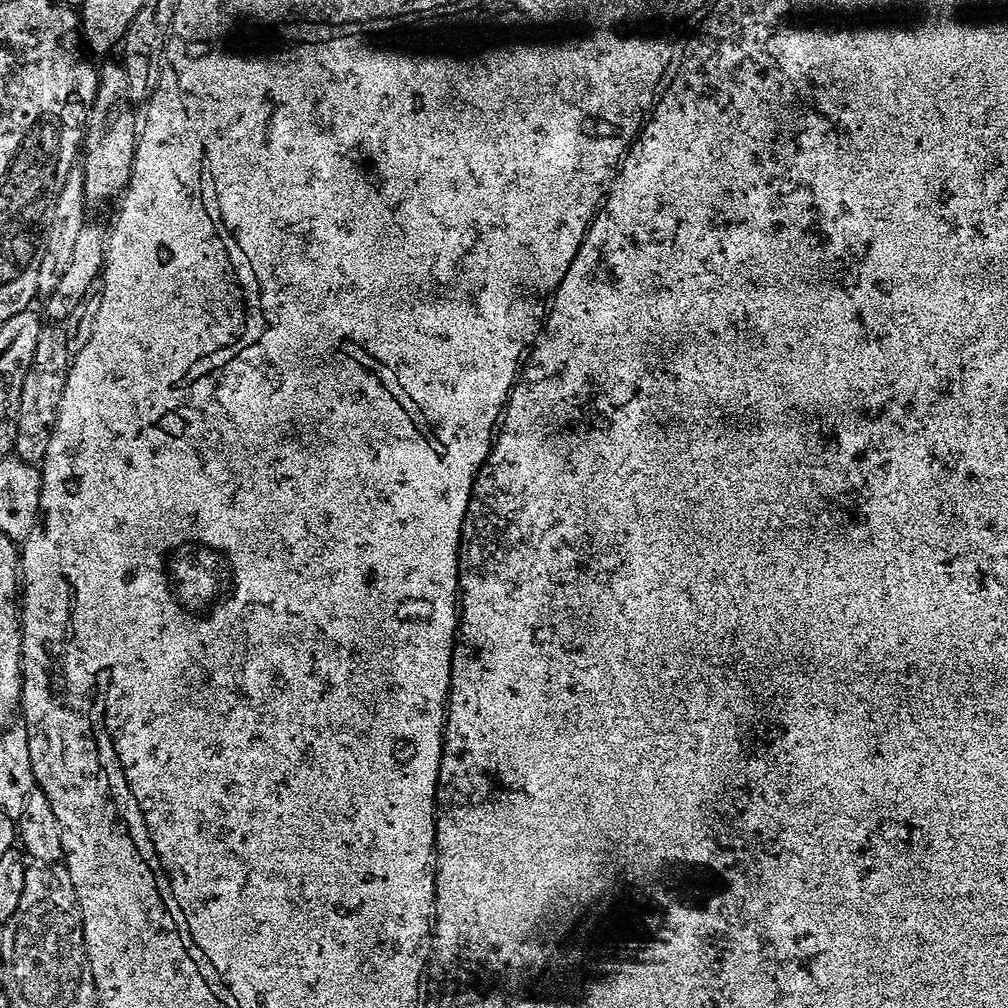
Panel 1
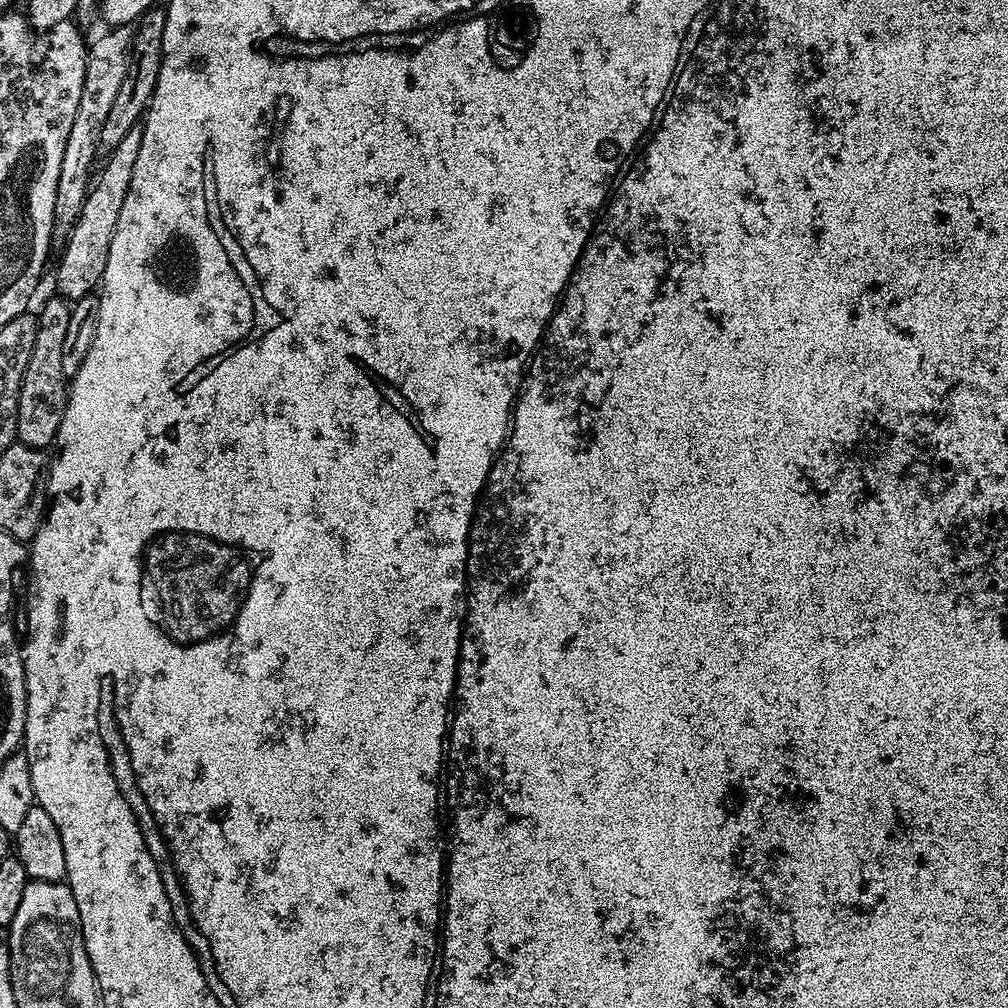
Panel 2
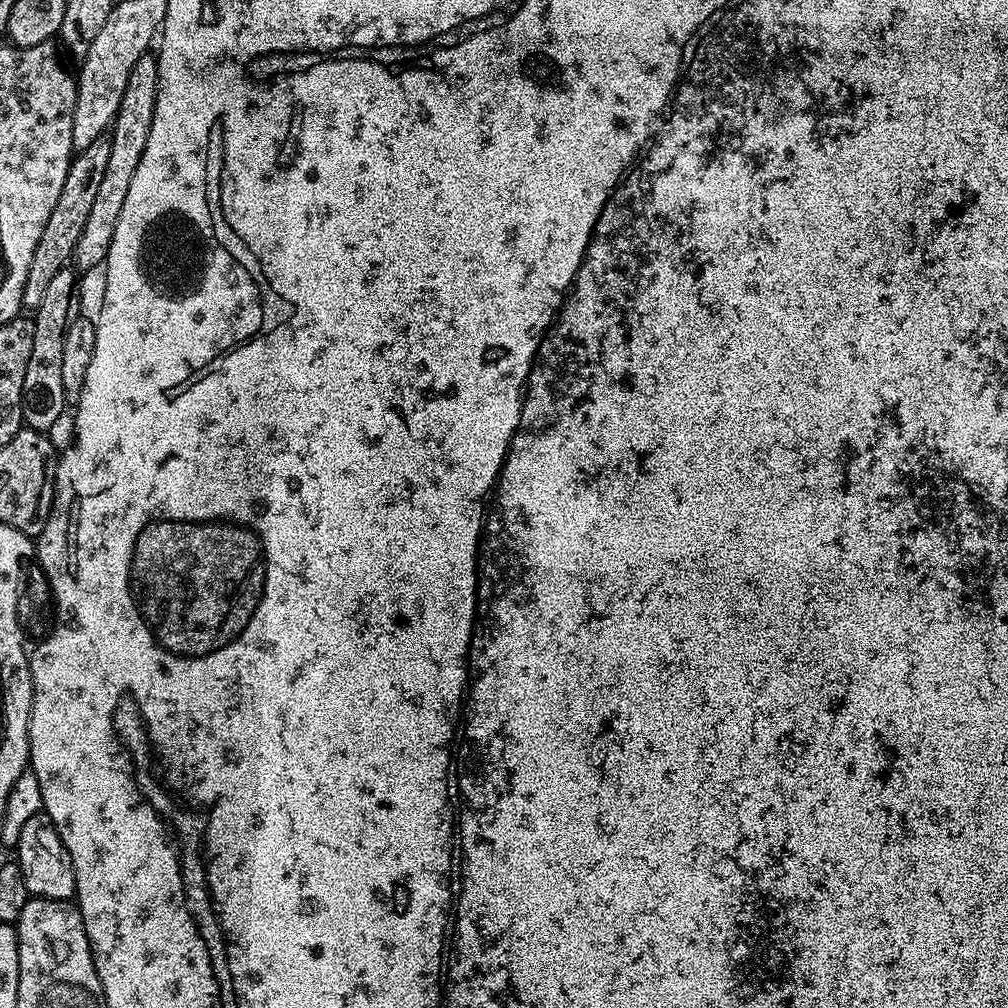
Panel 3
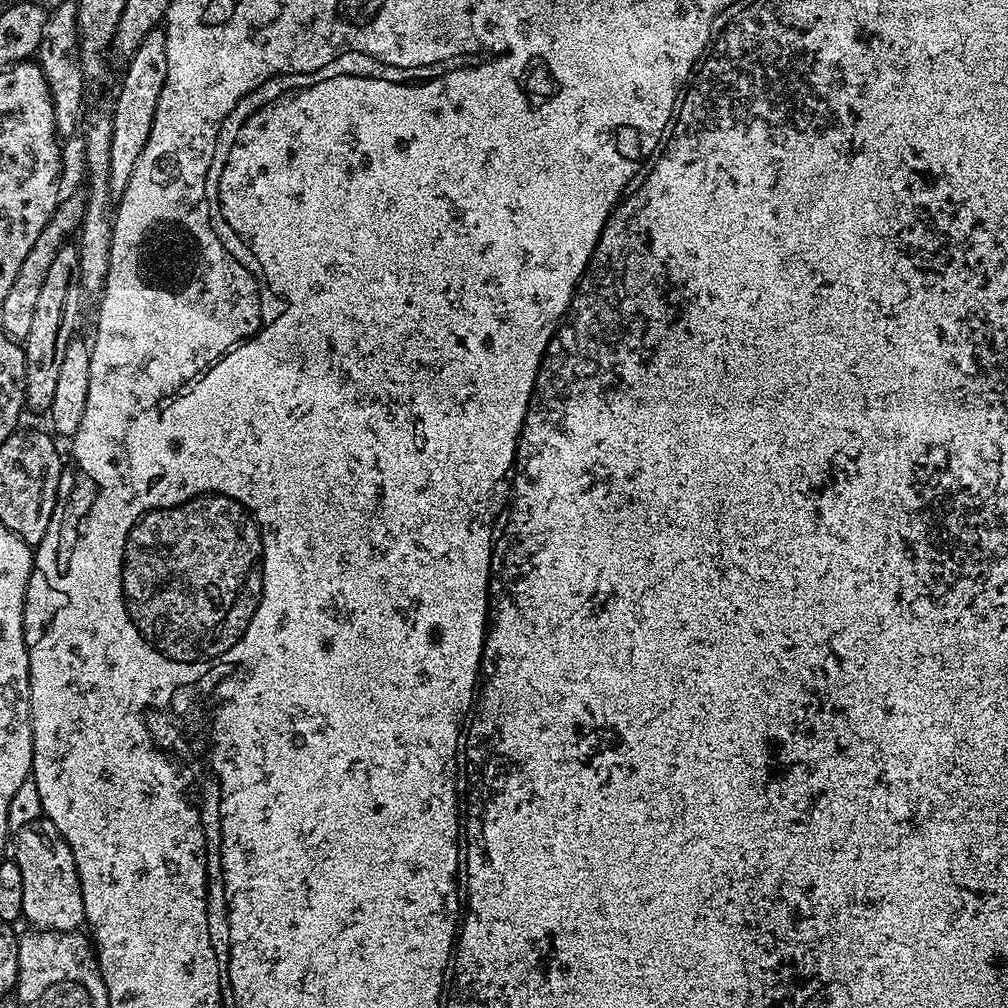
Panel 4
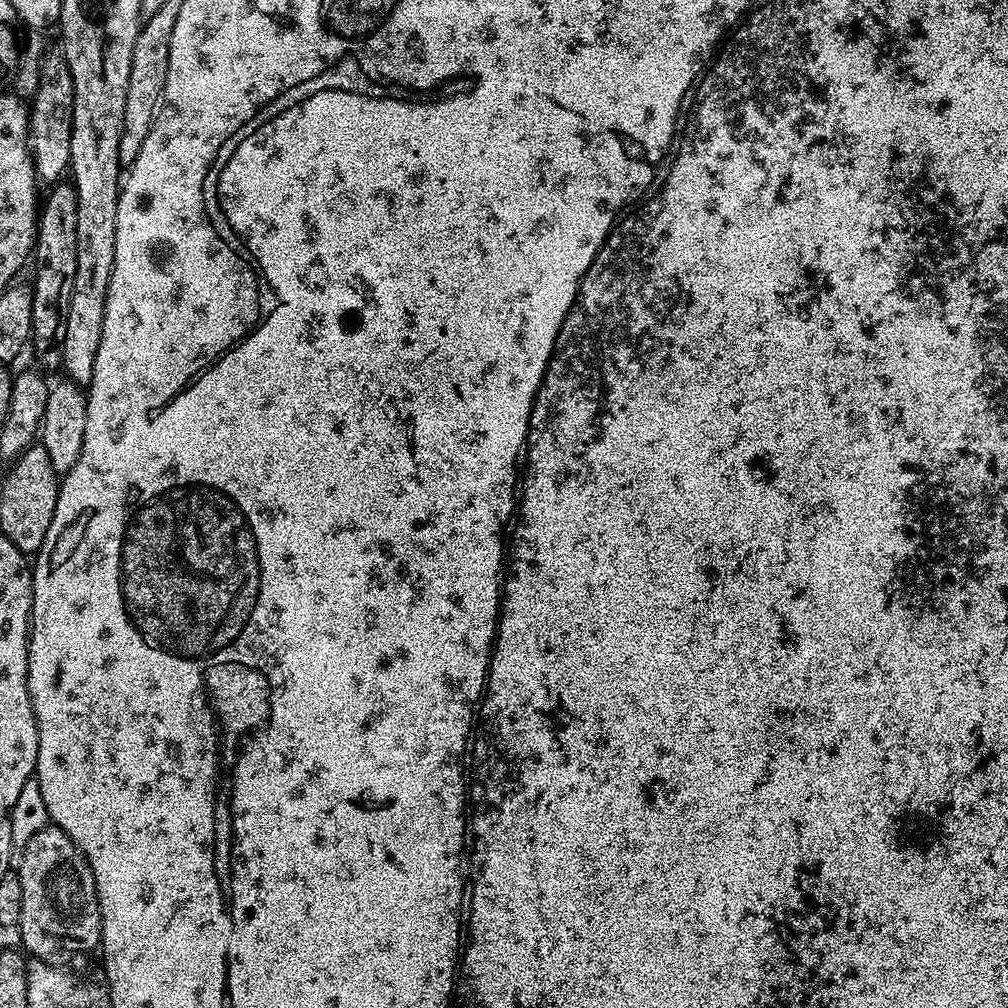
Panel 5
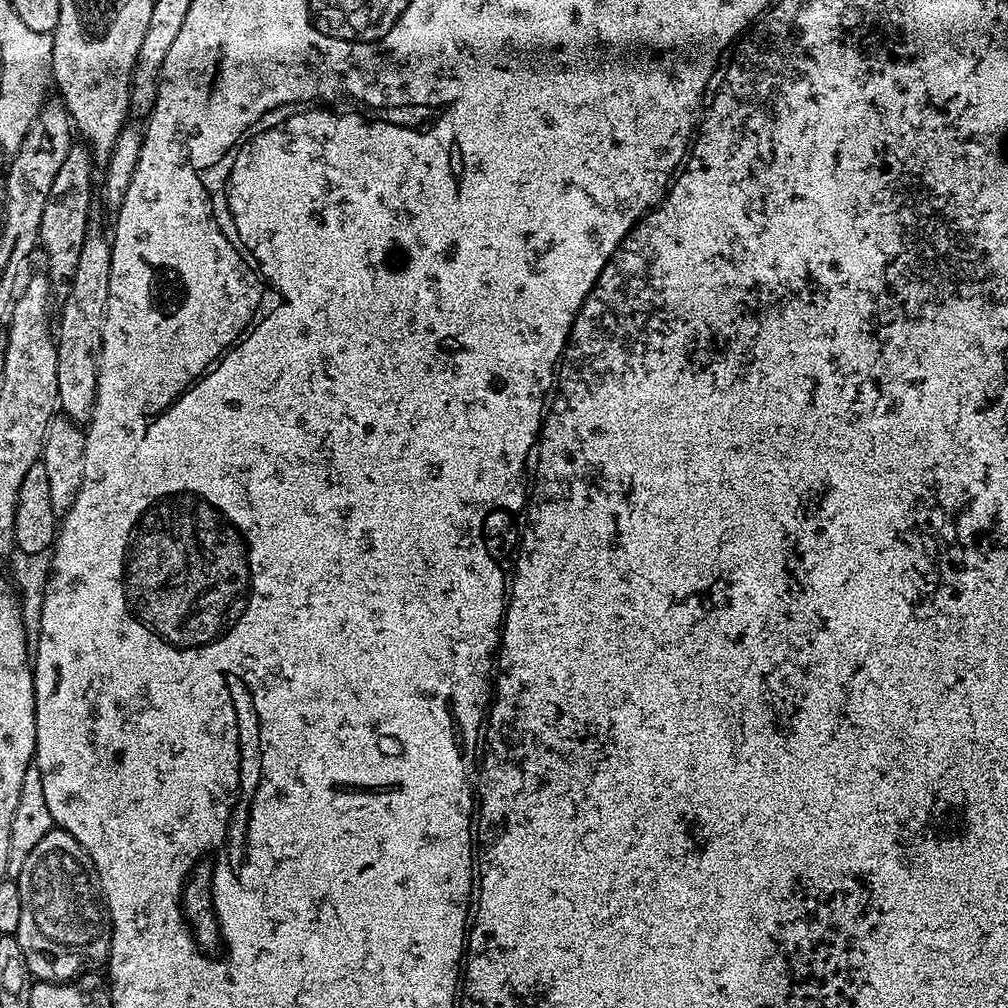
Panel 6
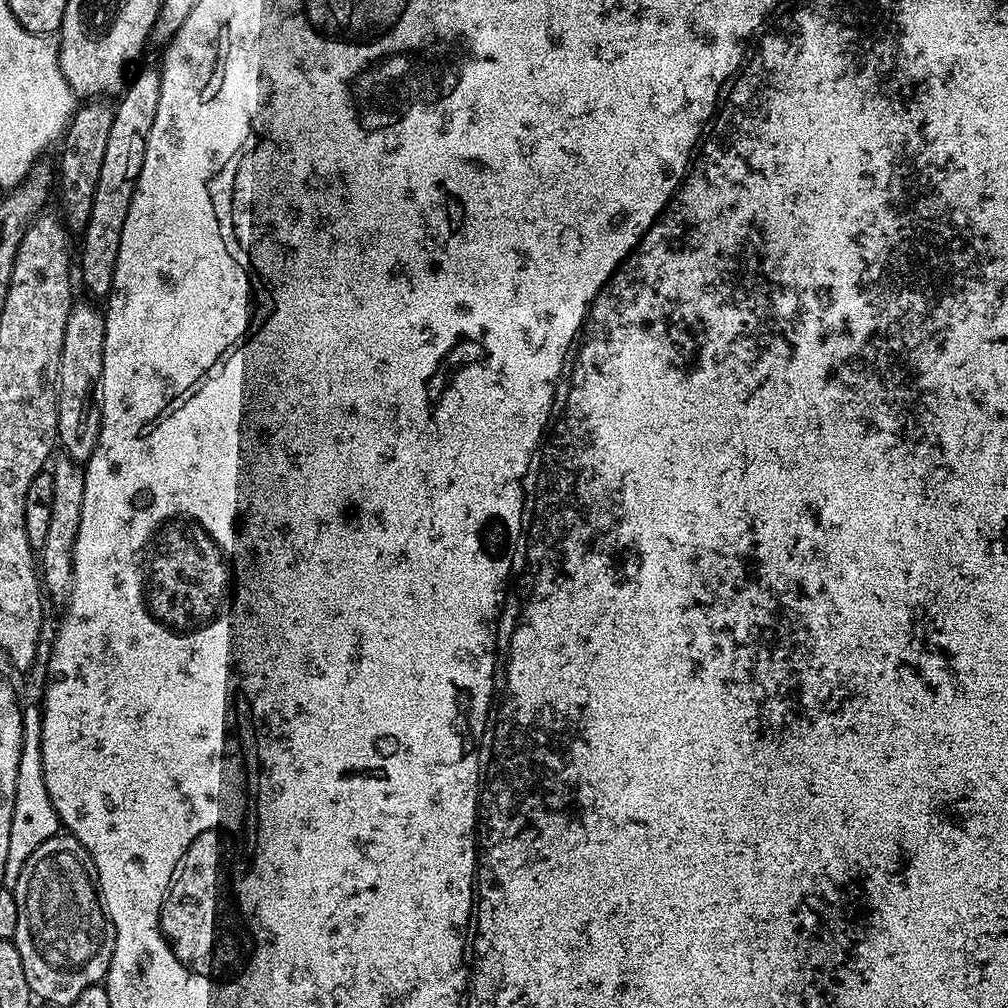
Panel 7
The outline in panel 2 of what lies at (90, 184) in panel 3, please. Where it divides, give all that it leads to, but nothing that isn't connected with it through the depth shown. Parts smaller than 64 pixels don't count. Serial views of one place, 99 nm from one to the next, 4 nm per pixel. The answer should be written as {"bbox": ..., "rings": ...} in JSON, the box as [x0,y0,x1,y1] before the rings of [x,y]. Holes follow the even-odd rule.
{"bbox":[101,6,167,153],"rings":[[[157,6],[149,8],[135,25],[132,34],[132,54],[128,57],[126,78],[122,78],[122,87],[118,89],[110,114],[102,126],[101,153],[112,152],[114,146],[118,146],[118,142],[122,142],[122,138],[126,138],[126,134],[130,134],[130,130],[143,121],[144,113],[148,111],[148,104],[152,101],[154,94],[154,86],[158,82],[160,60],[164,56],[162,54],[162,38],[166,30],[167,17],[167,11],[163,7]]]}

